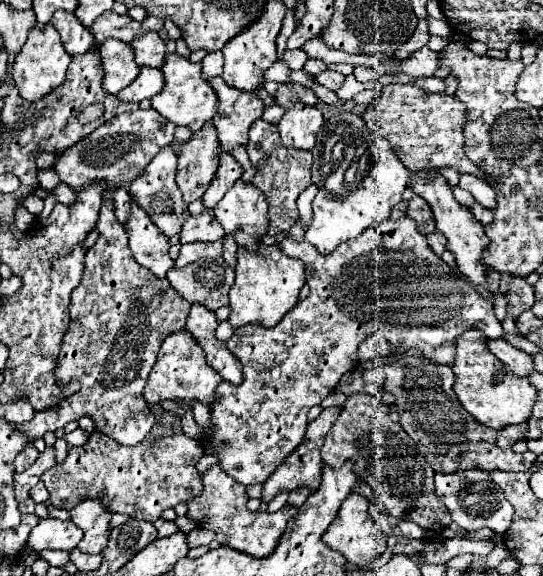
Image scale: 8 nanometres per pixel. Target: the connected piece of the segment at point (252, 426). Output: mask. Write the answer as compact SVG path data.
M402 217L398 221L382 221L382 223L374 223L370 225L366 231L362 231L362 235L358 235L356 239L348 239L346 243L340 243L330 255L322 255L318 253L310 243L302 241L302 243L296 243L296 241L290 241L290 239L284 239L280 243L280 249L284 255L290 255L290 257L298 257L304 267L306 267L306 285L310 287L310 295L304 299L304 301L298 301L294 305L292 311L288 311L282 321L276 325L276 327L258 327L258 325L242 325L238 329L234 329L234 335L224 343L226 349L230 353L234 353L234 357L242 363L242 385L232 385L232 383L226 383L222 381L218 385L218 391L216 391L216 397L214 397L214 403L210 407L210 421L212 421L212 427L200 427L200 443L204 447L206 453L212 453L214 457L218 457L218 467L222 467L224 473L228 473L232 479L236 479L238 483L242 485L252 485L252 483L264 483L272 471L286 459L286 455L290 455L302 441L304 433L306 433L306 427L308 427L308 411L310 407L318 405L328 393L334 391L338 379L354 369L358 365L358 345L372 333L372 331L384 331L386 333L386 339L392 347L392 353L398 353L398 355L404 355L406 351L410 349L418 349L422 351L422 355L430 361L438 361L438 363L444 363L444 365L452 365L454 361L454 341L468 329L476 327L476 329L482 329L486 333L488 339L502 339L504 337L504 329L500 325L500 321L496 319L494 315L494 303L490 299L484 299L470 283L466 283L464 279L460 279L452 267L448 267L428 245L426 237L422 233L418 233L416 229L416 223L410 219L410 217Z

